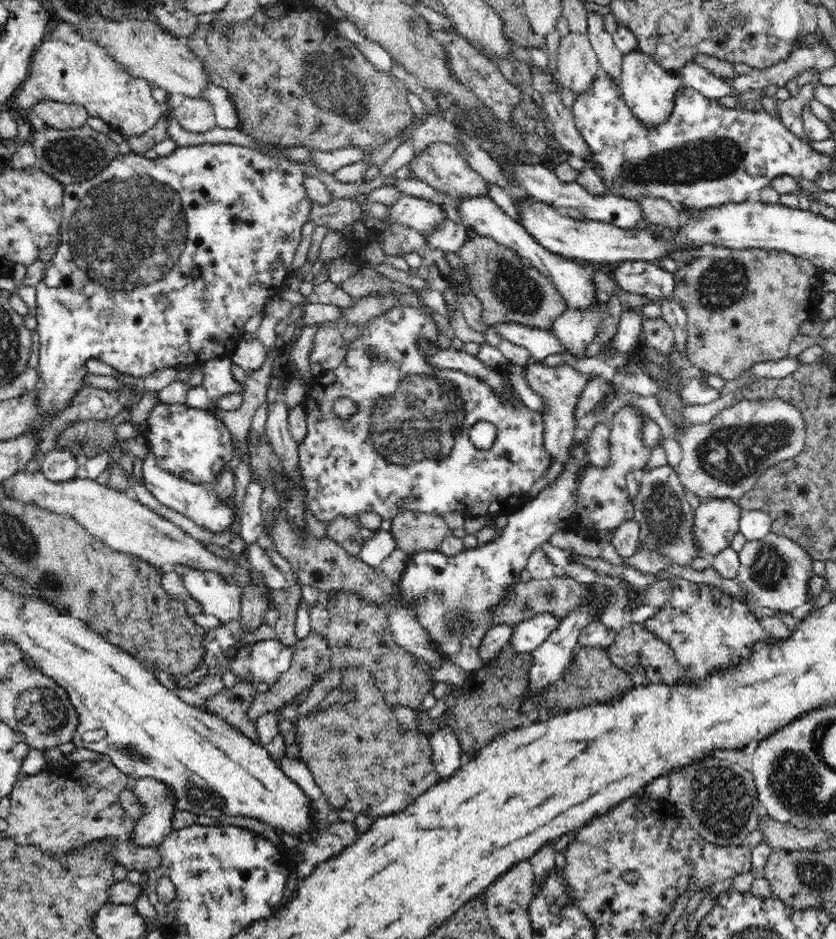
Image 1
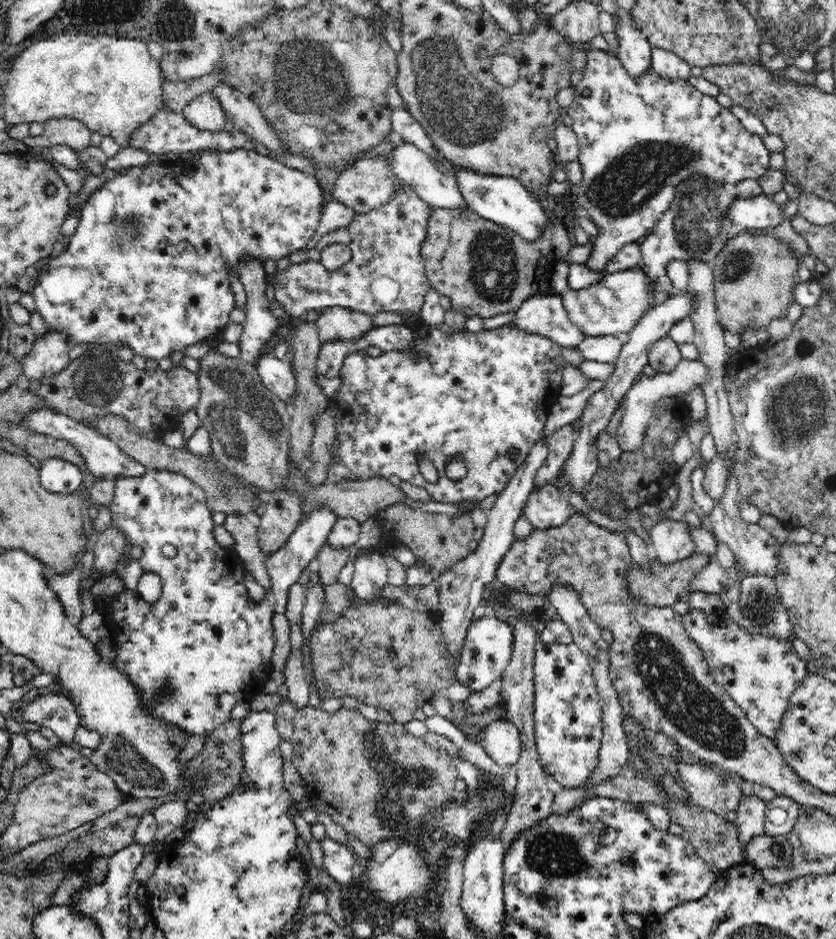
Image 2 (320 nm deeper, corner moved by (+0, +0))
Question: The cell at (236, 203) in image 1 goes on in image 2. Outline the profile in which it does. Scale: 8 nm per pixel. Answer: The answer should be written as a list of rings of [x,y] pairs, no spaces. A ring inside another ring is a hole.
[[[234,149],[231,151],[206,150],[194,158],[169,162],[159,162],[155,159],[150,164],[124,168],[114,178],[101,186],[100,189],[90,193],[78,216],[76,233],[70,237],[68,248],[57,258],[43,268],[38,282],[32,290],[34,307],[38,314],[48,322],[52,331],[60,331],[66,339],[80,343],[94,343],[101,347],[108,344],[124,342],[133,351],[159,362],[170,352],[190,346],[196,342],[206,341],[210,338],[221,338],[224,327],[230,321],[230,311],[236,308],[235,296],[230,290],[230,273],[240,276],[240,262],[242,259],[254,259],[262,264],[266,260],[274,260],[288,256],[291,252],[304,249],[309,240],[312,240],[319,226],[325,206],[325,191],[316,176],[310,177],[301,170],[292,169],[276,159],[272,159],[252,149]]]

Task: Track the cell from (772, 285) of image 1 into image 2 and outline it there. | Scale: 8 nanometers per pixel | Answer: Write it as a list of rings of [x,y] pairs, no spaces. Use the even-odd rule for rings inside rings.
[[[743,229],[735,238],[728,240],[728,243],[722,248],[722,251],[716,256],[714,260],[713,275],[714,275],[714,290],[715,290],[715,303],[717,306],[717,314],[719,322],[723,329],[726,329],[734,335],[744,335],[746,330],[750,327],[766,326],[770,324],[772,318],[785,318],[787,314],[787,308],[795,302],[793,297],[793,288],[796,286],[800,279],[797,275],[797,261],[793,257],[794,250],[789,248],[789,244],[779,241],[771,232],[762,232],[761,229]]]

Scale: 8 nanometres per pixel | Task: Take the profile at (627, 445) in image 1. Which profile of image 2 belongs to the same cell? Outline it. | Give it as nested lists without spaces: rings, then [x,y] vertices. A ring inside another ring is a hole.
[[[682,359],[676,368],[667,373],[656,373],[653,376],[642,374],[638,380],[632,384],[630,390],[625,394],[625,404],[620,418],[620,426],[615,434],[619,447],[623,452],[636,452],[640,449],[644,434],[648,426],[649,417],[655,408],[656,402],[660,398],[670,398],[671,396],[683,396],[692,391],[695,387],[704,387],[708,379],[708,369],[700,359]]]

